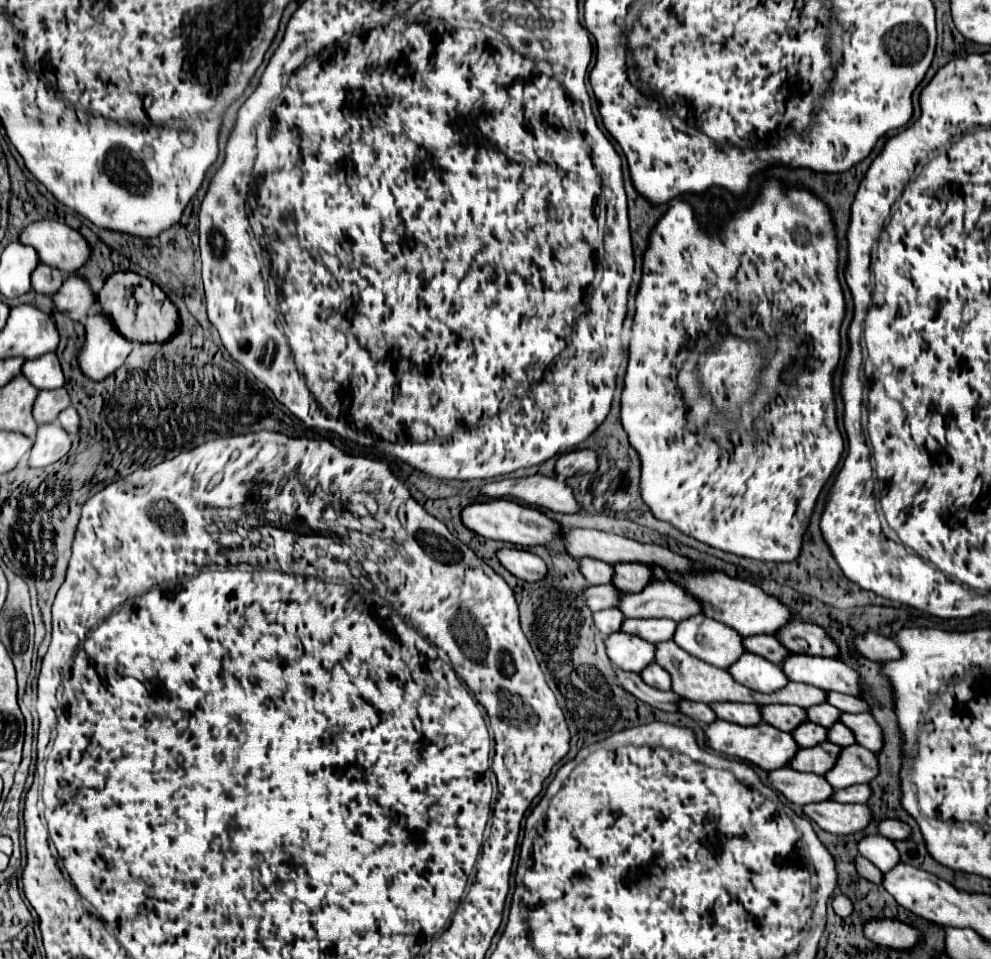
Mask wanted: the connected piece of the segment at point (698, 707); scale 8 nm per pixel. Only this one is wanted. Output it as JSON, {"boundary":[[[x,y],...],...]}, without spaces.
{"boundary":[[[682,701],[680,711],[700,723],[712,723],[718,719],[716,713],[710,709],[710,705],[702,705],[702,703],[694,703],[694,701]]]}

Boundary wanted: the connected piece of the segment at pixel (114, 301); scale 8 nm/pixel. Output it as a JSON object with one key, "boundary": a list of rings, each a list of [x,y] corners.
{"boundary":[[[114,273],[112,277],[108,277],[102,291],[98,291],[98,303],[102,305],[102,311],[112,319],[116,329],[130,341],[136,343],[170,341],[170,337],[178,333],[180,313],[176,305],[156,283],[142,275]]]}

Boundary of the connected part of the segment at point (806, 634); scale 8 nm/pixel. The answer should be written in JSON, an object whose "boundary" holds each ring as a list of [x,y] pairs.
{"boundary":[[[792,621],[786,627],[782,627],[776,633],[776,637],[792,653],[838,659],[838,645],[834,645],[834,639],[830,639],[828,633],[818,625]]]}

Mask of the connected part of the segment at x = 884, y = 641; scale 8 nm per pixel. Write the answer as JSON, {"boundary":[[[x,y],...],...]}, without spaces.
{"boundary":[[[866,633],[866,635],[856,637],[856,649],[860,655],[872,661],[880,661],[880,663],[902,657],[902,651],[898,649],[898,645],[880,633]]]}

